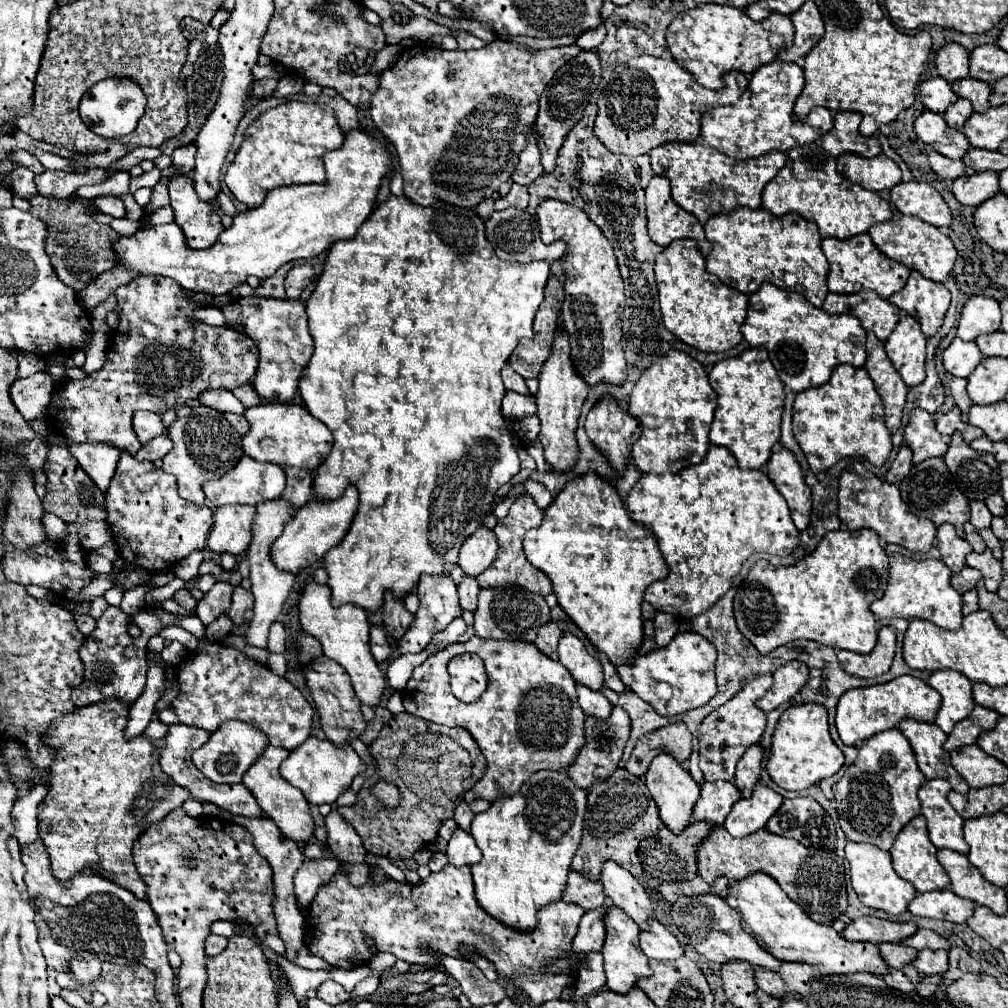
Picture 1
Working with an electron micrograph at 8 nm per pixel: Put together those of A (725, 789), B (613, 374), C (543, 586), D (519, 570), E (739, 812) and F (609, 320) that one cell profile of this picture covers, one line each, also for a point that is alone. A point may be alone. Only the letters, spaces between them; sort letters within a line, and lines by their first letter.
A
B F
C D
E

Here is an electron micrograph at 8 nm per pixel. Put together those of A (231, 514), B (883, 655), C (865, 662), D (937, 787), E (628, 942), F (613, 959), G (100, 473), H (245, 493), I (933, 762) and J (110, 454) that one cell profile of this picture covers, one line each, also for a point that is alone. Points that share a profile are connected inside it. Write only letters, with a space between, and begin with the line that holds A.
A
B C
D
E F
G J
H
I

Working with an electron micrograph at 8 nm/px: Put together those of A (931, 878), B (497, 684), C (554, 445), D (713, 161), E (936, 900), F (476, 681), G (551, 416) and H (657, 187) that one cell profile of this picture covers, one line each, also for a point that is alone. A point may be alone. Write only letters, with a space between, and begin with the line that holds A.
A
B
C G
D
E
F
H

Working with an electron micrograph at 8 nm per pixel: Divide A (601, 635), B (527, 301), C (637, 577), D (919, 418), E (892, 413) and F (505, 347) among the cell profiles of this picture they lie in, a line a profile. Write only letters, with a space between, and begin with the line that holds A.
A C
B F
D
E

